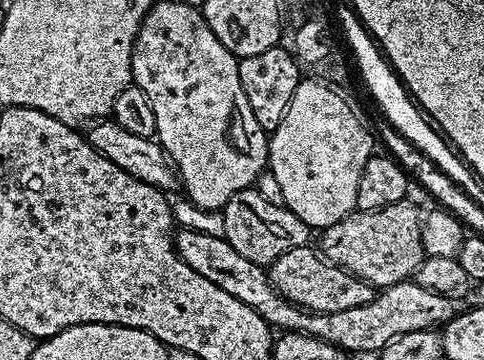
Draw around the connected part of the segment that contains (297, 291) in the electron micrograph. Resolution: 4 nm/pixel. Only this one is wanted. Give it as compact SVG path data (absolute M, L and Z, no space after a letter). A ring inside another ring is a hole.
M313 247L293 248L276 262L268 266L270 284L286 299L288 303L296 307L307 310L307 312L330 313L340 310L349 310L364 303L372 302L376 295L376 289L368 282L353 276L346 268L341 268L338 264L331 264L325 256L317 251L313 252Z

